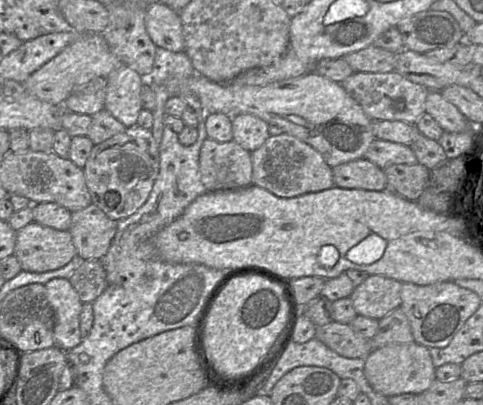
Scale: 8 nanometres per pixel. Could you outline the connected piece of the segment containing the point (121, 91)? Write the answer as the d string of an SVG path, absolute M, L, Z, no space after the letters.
M120 65L106 79L105 110L126 128L138 125L143 109L141 91L147 79L126 65Z

